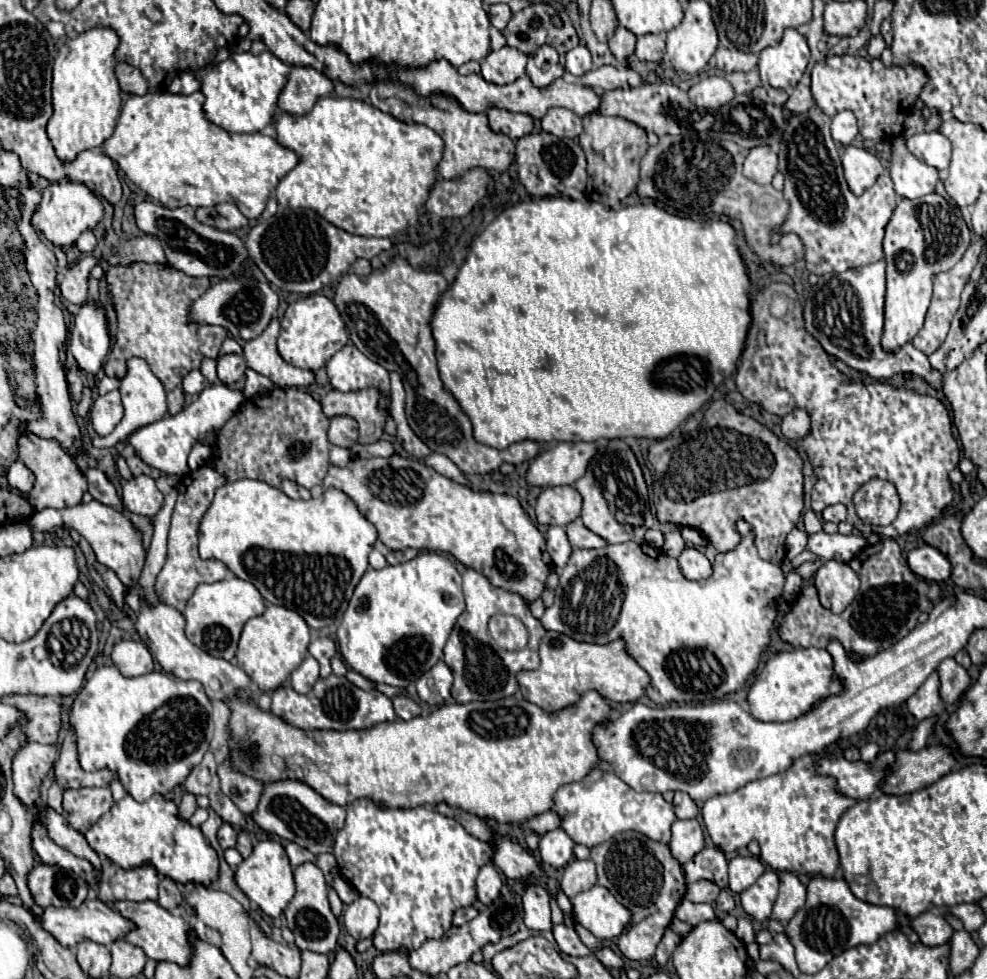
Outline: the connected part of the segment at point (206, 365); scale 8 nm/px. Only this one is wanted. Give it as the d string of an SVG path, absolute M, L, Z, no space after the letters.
M205 358L203 364L201 364L201 374L203 374L211 384L215 384L215 382L219 380L219 378L217 378L217 362Z

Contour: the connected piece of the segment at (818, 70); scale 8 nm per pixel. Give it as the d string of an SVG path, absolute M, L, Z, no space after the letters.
M827 56L823 62L817 62L813 66L813 72L811 72L811 92L813 92L815 104L827 116L835 116L843 108L851 110L855 114L855 118L859 120L861 136L867 138L867 140L879 142L879 140L891 140L891 138L895 138L895 136L899 136L903 132L905 114L911 110L913 102L917 100L925 80L927 80L927 76L923 74L923 70L915 68L915 66L885 68L881 64L881 60L867 60L863 56Z

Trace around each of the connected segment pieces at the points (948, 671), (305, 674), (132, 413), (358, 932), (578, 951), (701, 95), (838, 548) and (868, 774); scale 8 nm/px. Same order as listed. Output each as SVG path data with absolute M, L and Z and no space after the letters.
M947 658L939 664L937 674L939 674L939 680L941 680L941 688L939 688L941 700L947 706L953 706L969 686L967 670L963 666L959 666L953 658Z
M307 656L303 664L291 674L291 686L299 694L307 694L317 680L319 680L319 662L315 662L315 658L311 656Z
M133 358L127 364L127 376L121 380L119 392L121 392L121 398L123 398L123 404L125 404L125 416L109 436L97 436L97 448L113 448L117 442L123 442L133 430L137 430L145 424L157 422L157 420L167 416L165 388L161 384L161 380L155 378L155 374L149 370L147 362L143 362L141 358Z
M359 898L351 902L343 912L343 922L347 932L355 938L371 938L379 924L379 908L369 898Z
M565 924L555 926L553 936L555 936L555 942L559 944L559 950L569 956L589 956L591 954L591 950L579 940L577 932Z
M721 76L705 78L689 90L691 104L695 104L699 108L721 108L727 102L731 102L733 96L735 96L735 92L733 92L731 84Z
M817 532L809 536L807 550L817 554L823 560L837 560L837 562L849 562L855 558L863 548L867 546L867 540L861 534L825 534Z
M883 752L877 762L847 762L843 756L829 756L817 762L819 776L835 778L835 790L853 800L867 800L885 776L885 768L893 764L893 752Z

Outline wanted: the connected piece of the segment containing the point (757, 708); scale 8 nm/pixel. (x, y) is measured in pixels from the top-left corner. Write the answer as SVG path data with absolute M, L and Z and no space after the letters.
M799 648L793 652L775 654L749 686L747 702L753 718L761 722L795 720L813 708L821 698L837 694L841 684L833 680L833 658L821 648Z

